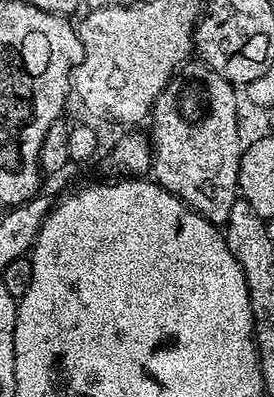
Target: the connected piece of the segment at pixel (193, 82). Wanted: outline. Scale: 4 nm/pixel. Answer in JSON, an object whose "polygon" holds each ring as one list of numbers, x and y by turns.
{"polygon":[[191,61,182,69,172,75,170,81,165,85,165,89,155,98,155,103,151,107,149,116,149,124,151,123,151,131,149,130,149,139,153,144,153,179,154,182,160,183,169,193,173,193,178,197,186,207,198,213,201,217,205,217,216,225,226,225,229,221,229,209,233,209,235,200,239,195,239,162,243,156,245,139,239,136,239,99,235,96,237,91,236,84,230,83,225,77,220,75,208,67,202,61]]}

